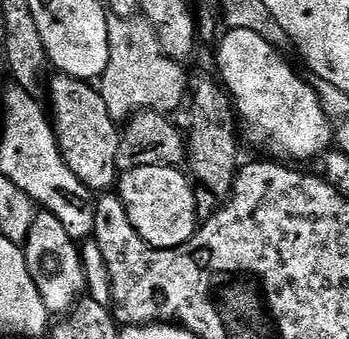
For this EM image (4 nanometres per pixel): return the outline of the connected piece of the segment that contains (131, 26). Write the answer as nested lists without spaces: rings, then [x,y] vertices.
[[[108,16],[107,30],[109,67],[101,78],[101,92],[112,117],[127,119],[147,110],[175,115],[182,105],[184,108],[189,97],[188,74],[183,74],[184,66],[180,62],[170,61],[161,51],[161,43],[153,27],[145,19]]]

